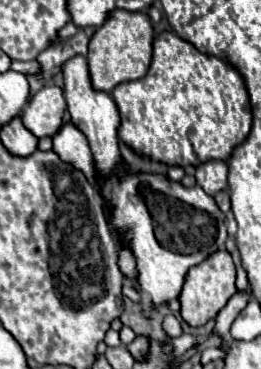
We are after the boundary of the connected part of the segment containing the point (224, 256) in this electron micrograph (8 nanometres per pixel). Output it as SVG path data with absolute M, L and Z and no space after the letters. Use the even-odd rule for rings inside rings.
M226 249L216 251L206 261L192 267L186 273L184 287L182 287L182 293L178 297L180 315L182 315L184 323L188 323L190 327L200 327L206 321L214 319L218 315L218 311L228 303L228 299L236 293L234 281L236 281L236 267L234 267L234 261L232 261L232 257L230 257L230 253Z

